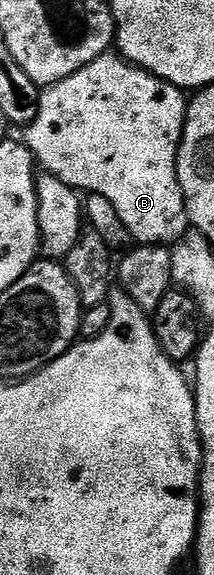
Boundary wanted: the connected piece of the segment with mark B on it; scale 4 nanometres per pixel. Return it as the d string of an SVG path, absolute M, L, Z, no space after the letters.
M107 54L100 56L88 62L86 66L80 70L76 70L74 74L68 78L64 78L58 84L49 85L38 97L38 113L31 124L25 125L24 143L30 152L34 155L35 161L39 165L42 164L47 173L56 178L60 178L60 182L64 182L69 188L81 190L83 193L89 194L95 192L104 198L108 198L108 202L112 202L112 206L116 206L116 214L120 214L120 222L124 222L124 226L130 231L131 237L138 244L165 244L169 245L176 241L182 233L188 228L187 221L183 219L186 211L186 199L182 193L182 187L178 181L178 147L182 141L182 131L186 125L186 109L188 107L188 96L183 89L170 84L166 80L162 80L159 76L153 76L151 72L147 72L145 68L140 68L136 64L131 64L129 60L118 54Z

